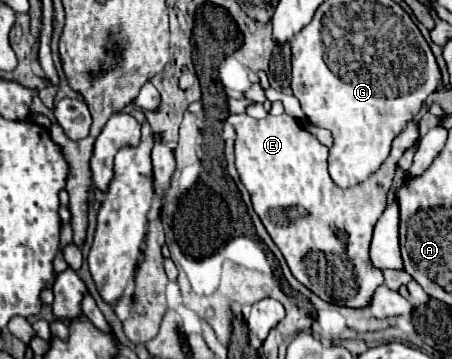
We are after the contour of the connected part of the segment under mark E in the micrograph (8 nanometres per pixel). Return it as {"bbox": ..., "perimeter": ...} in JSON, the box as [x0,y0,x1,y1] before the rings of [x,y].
{"bbox":[227,113,419,308],"perimeter":[[[241,113],[231,114],[227,121],[233,124],[237,132],[235,166],[241,176],[241,182],[249,190],[253,210],[259,214],[269,236],[281,250],[293,276],[325,302],[345,308],[365,308],[367,302],[371,302],[371,294],[383,284],[383,272],[371,266],[371,258],[369,258],[371,234],[375,222],[379,220],[379,216],[387,206],[387,194],[395,178],[397,162],[401,154],[419,138],[419,122],[415,118],[407,122],[407,126],[393,140],[389,158],[365,182],[355,184],[351,188],[339,188],[327,172],[329,148],[323,146],[311,132],[301,128],[291,116],[269,114],[263,120],[255,120],[249,114]]]}

